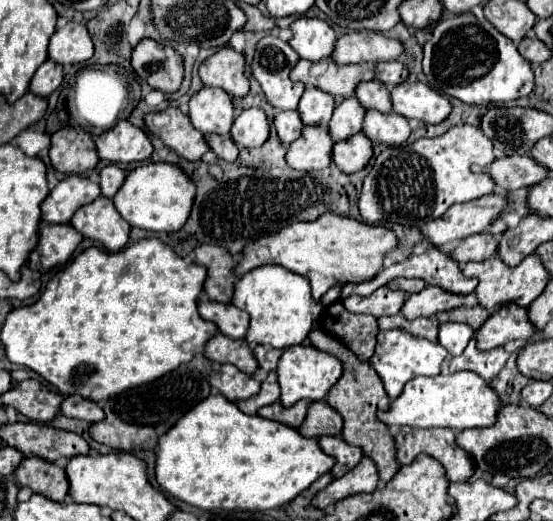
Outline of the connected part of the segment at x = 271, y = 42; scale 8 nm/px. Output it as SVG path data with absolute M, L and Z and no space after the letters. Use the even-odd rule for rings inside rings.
M264 37L258 43L252 73L262 85L266 99L276 109L296 109L304 93L304 83L296 83L288 77L292 67L300 61L298 53L278 37Z

